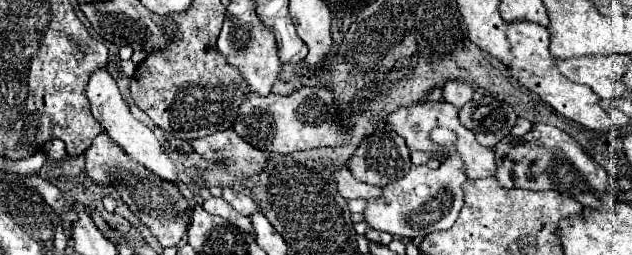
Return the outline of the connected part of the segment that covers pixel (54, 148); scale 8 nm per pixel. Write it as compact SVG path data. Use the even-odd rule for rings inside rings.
M52 139L43 147L45 153L49 153L49 159L53 161L61 161L61 159L67 159L67 153L65 153L65 143L60 139Z

